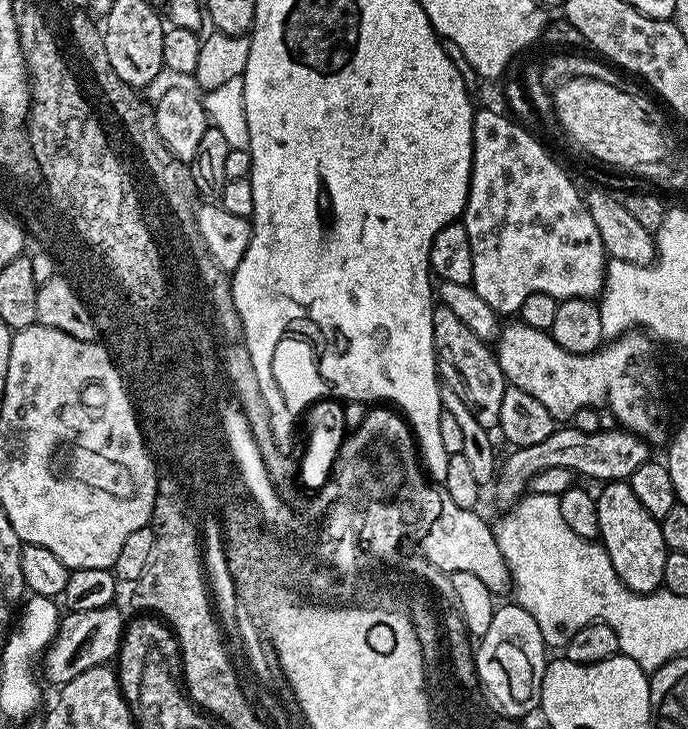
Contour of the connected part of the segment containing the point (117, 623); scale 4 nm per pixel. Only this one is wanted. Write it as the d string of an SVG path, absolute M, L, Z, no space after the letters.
M109 606L96 610L69 611L60 621L56 639L48 645L42 657L42 672L55 686L63 686L70 678L78 678L91 668L98 668L109 663L108 660L120 651L120 642L126 627L125 617L119 607Z

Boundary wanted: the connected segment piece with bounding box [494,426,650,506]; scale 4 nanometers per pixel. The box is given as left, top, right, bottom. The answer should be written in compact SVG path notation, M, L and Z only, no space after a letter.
M571 426L557 427L550 438L542 442L534 442L534 446L513 447L508 457L503 457L498 468L498 475L494 481L496 496L504 503L511 506L529 491L532 479L542 470L551 468L569 468L577 477L589 476L599 482L613 480L631 481L634 470L650 459L649 441L635 436L619 426L605 427L594 434L582 434L582 430Z

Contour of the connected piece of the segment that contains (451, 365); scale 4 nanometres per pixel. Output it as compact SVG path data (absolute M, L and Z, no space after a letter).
M437 303L432 310L434 322L434 350L436 351L436 371L446 386L462 398L475 420L483 428L499 429L500 415L502 414L502 394L510 387L502 374L502 366L496 361L495 351L474 330L466 327L450 310L450 306Z

